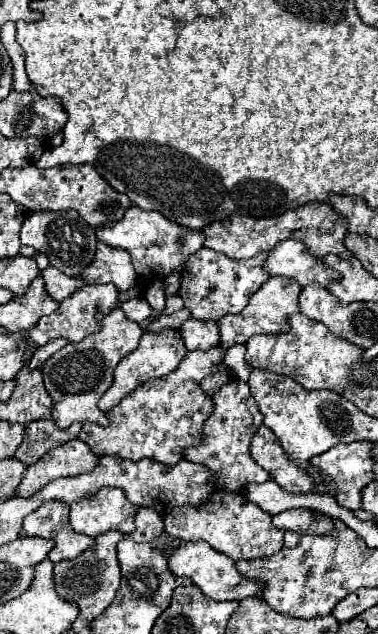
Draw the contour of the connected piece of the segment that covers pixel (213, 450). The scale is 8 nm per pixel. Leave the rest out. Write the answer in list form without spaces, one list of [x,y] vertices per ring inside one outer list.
[[[233,380],[225,386],[221,386],[221,390],[213,396],[213,402],[215,402],[215,410],[209,416],[209,420],[205,422],[205,442],[201,442],[201,446],[193,446],[193,448],[185,450],[185,454],[183,454],[185,460],[203,464],[205,468],[221,474],[219,484],[227,486],[229,490],[243,492],[247,484],[267,482],[271,478],[271,474],[267,470],[263,470],[261,466],[257,466],[249,452],[253,436],[255,436],[257,428],[263,424],[263,416],[257,408],[255,398],[249,392],[249,386],[241,380]]]

